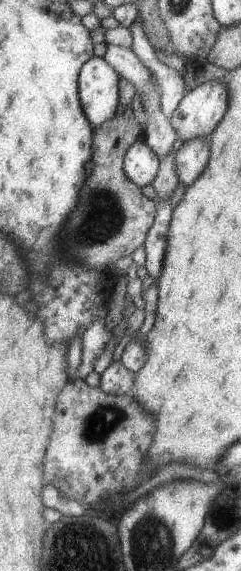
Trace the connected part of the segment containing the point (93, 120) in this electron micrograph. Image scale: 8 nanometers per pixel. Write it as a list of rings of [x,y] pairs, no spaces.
[[[92,56],[78,72],[78,100],[87,122],[96,128],[115,114],[118,75],[105,60]]]

